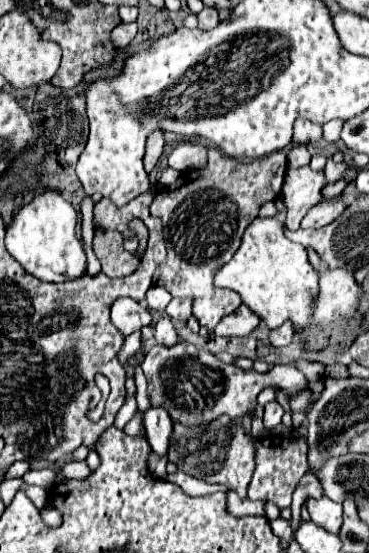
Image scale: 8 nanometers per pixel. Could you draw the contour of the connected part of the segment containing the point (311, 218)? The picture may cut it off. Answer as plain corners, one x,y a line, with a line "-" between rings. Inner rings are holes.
335,196
329,200
321,200
321,204
315,204
303,218
301,228
321,228
327,226
329,222
337,220
341,212
345,210
343,196

